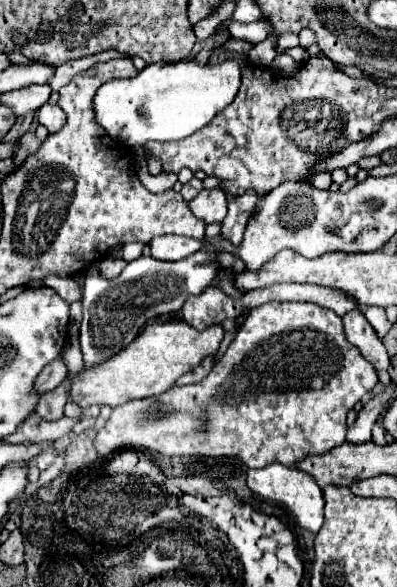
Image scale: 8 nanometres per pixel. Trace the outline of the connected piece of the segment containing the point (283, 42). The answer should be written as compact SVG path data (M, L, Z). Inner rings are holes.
M270 26L269 35L276 36L278 38L276 54L281 55L284 54L288 49L294 48L299 45L299 38L297 34L294 33L284 33L279 34L275 31L275 29Z

